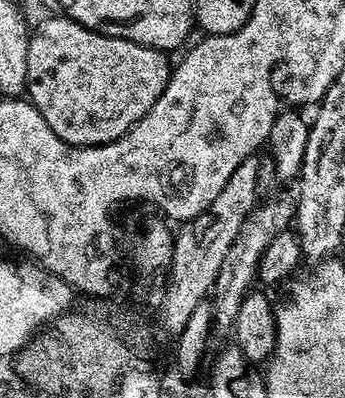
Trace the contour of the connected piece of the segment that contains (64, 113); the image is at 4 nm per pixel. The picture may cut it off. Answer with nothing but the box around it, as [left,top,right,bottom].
[27,16,171,145]

